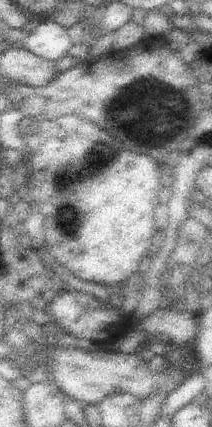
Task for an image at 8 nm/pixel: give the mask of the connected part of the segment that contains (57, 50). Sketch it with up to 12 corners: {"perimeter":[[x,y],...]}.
{"perimeter":[[47,19],[21,45],[56,62],[76,43],[68,29]]}

